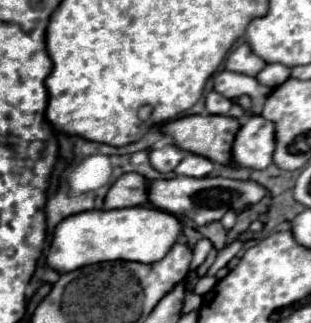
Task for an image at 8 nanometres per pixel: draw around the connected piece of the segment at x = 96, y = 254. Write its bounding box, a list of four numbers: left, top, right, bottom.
[46,207,182,273]

